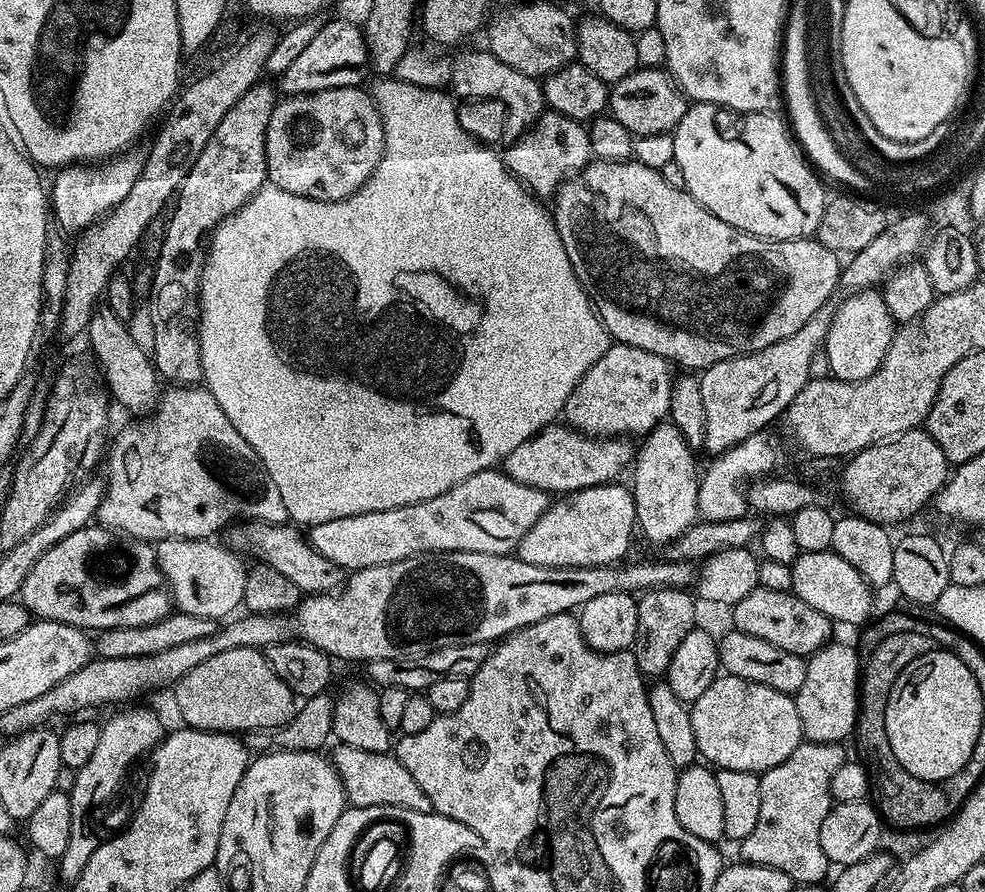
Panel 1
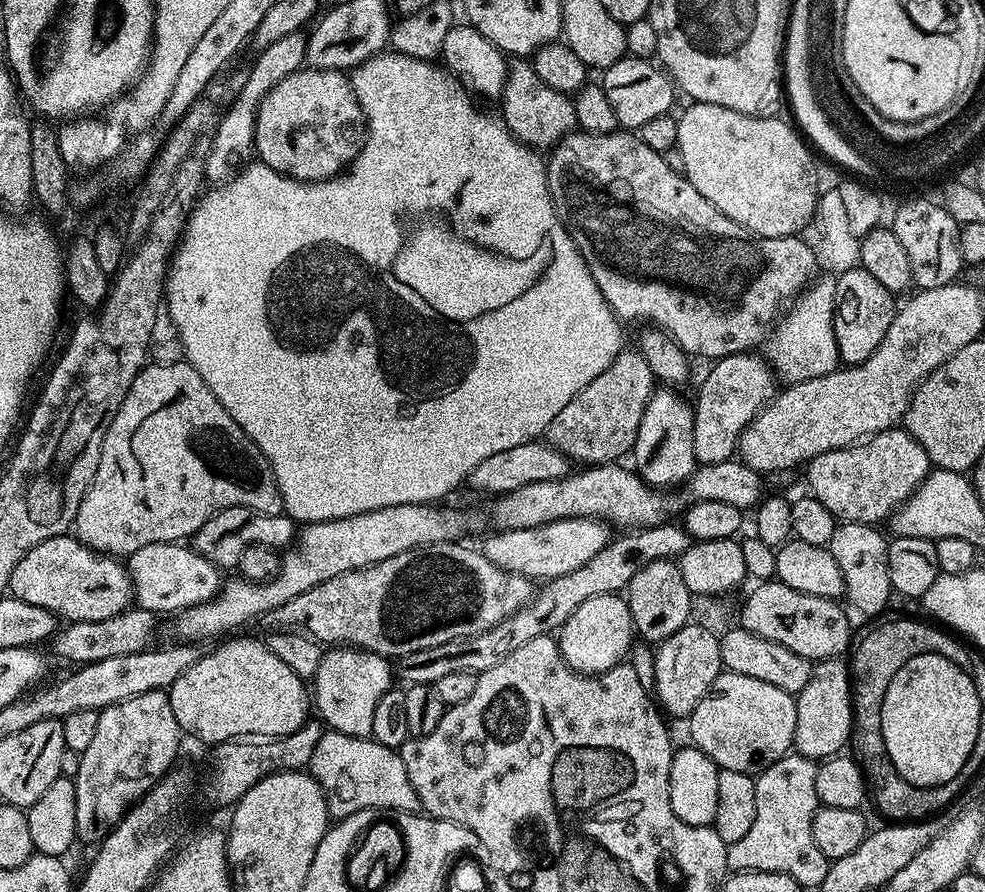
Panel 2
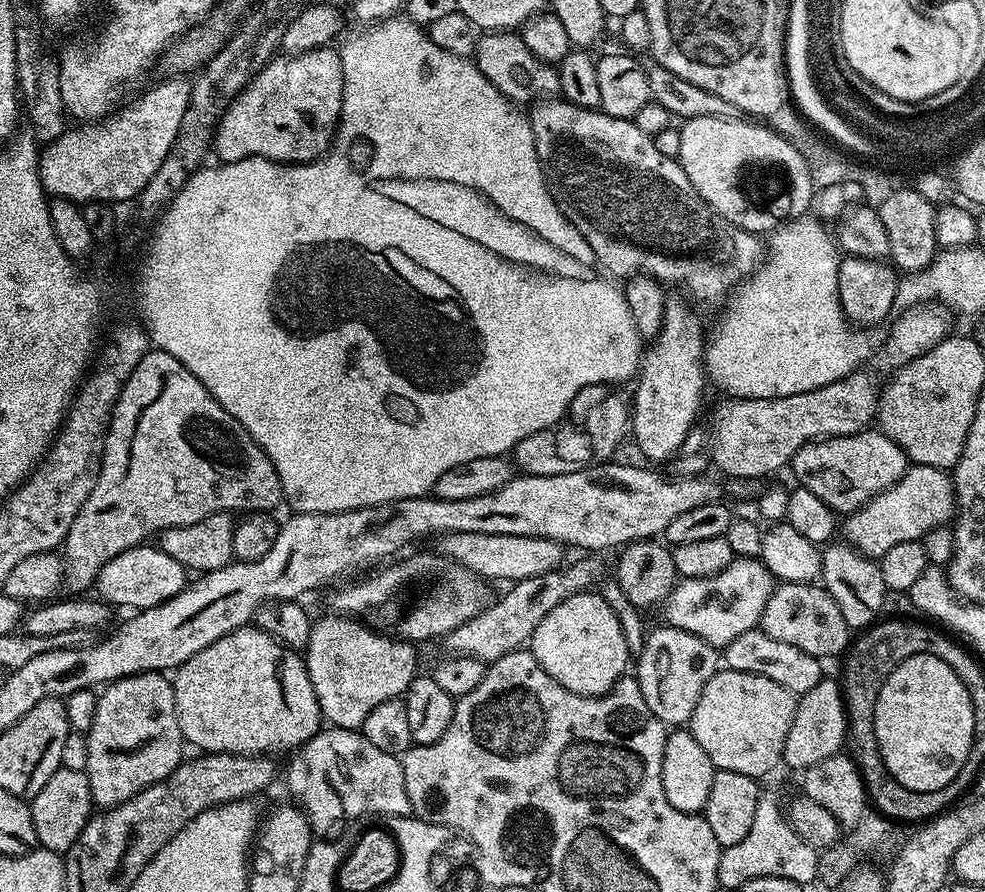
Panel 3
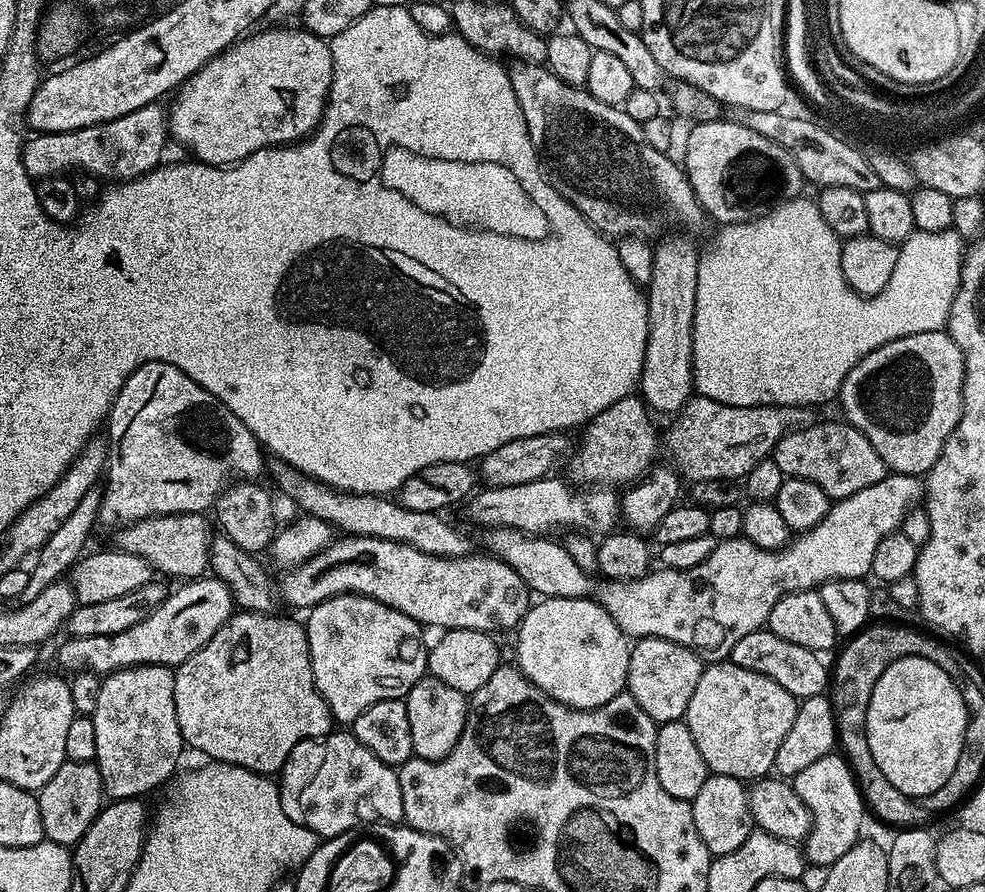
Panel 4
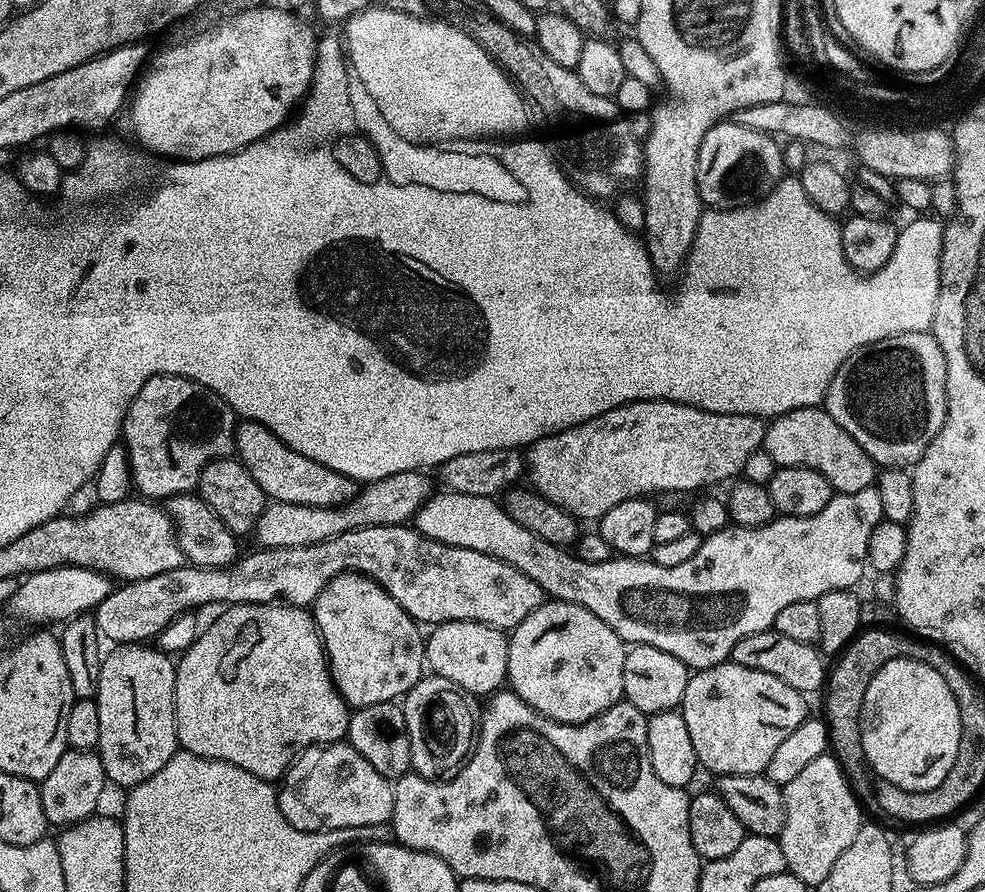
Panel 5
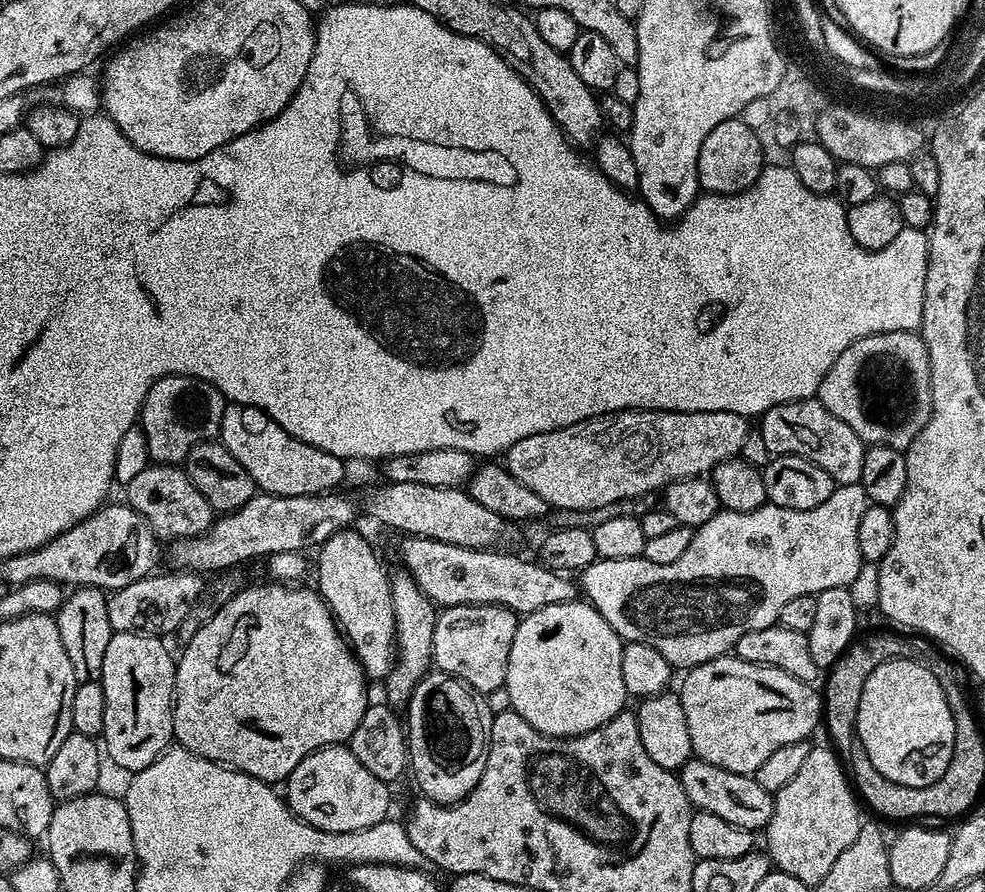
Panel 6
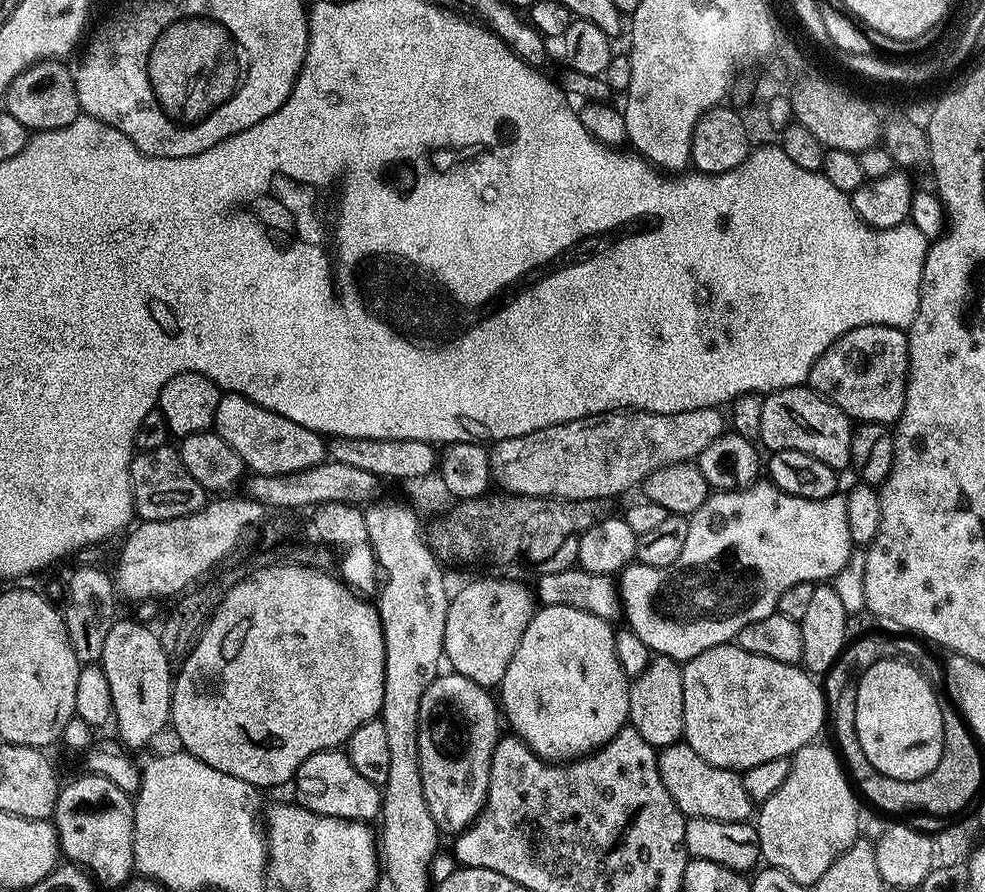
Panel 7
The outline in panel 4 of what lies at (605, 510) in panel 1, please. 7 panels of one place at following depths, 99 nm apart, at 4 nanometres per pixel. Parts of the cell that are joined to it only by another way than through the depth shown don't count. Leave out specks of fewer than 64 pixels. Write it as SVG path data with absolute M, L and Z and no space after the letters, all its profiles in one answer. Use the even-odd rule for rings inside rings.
M273 463L272 476L276 484L297 504L303 515L313 516L326 521L341 533L349 536L373 536L386 538L414 546L435 556L467 556L473 551L472 544L464 532L459 532L454 525L439 512L423 512L404 508L395 499L382 496L370 496L357 492L340 492L303 474L288 464Z

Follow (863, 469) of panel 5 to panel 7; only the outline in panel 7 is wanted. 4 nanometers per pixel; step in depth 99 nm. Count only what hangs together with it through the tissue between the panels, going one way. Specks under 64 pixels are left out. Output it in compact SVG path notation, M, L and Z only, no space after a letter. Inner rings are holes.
M787 388L764 396L759 443L765 444L772 452L802 450L802 454L810 454L818 458L818 462L826 462L826 466L843 470L852 463L850 442L853 427L850 417L837 404L821 396L815 388Z

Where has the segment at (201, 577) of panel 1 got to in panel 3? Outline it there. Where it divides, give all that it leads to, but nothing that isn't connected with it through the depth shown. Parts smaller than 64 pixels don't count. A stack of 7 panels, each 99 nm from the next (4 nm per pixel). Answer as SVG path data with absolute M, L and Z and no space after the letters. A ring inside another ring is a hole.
M145 542L138 548L131 548L118 558L110 558L106 566L96 575L94 588L99 599L107 602L109 605L117 606L121 604L128 610L139 610L158 606L163 600L174 598L189 583L190 573L187 568L182 567L170 554L166 554L159 546L153 546ZM152 547L152 548L151 548Z

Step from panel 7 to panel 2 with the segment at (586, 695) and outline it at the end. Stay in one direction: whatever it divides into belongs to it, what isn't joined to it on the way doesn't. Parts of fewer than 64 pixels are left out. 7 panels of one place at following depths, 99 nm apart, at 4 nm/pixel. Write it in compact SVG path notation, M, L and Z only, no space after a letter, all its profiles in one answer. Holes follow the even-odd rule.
M598 594L598 598L586 598L586 602L582 602L582 606L578 606L578 610L574 610L563 628L559 629L558 643L560 657L574 671L585 676L596 676L599 672L610 670L615 664L621 663L634 644L634 629L625 597L620 594Z

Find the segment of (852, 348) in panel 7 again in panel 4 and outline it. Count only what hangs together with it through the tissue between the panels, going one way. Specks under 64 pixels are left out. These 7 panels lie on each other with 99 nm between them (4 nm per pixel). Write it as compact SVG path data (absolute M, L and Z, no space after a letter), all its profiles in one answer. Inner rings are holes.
M944 330L923 332L894 338L894 342L886 342L886 346L878 346L878 350L870 350L870 354L863 356L846 374L838 393L838 405L844 411L843 419L870 438L870 446L878 450L878 458L882 458L889 473L924 478L958 426L963 389L964 352L958 342Z

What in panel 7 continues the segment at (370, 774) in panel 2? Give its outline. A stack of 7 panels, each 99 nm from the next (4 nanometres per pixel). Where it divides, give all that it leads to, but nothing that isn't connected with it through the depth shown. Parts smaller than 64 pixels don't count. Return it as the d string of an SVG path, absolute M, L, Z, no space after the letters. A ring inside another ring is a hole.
M340 750L315 752L302 766L298 766L294 777L296 796L301 808L314 814L333 816L343 820L362 820L372 822L380 814L381 789L370 778L362 778L358 770L348 761L347 755Z

